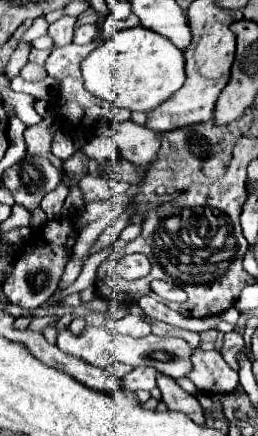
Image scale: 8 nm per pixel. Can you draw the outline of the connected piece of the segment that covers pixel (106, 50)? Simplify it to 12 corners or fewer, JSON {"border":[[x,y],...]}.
{"border":[[123,29],[81,63],[85,87],[153,111],[185,83],[167,37]]}

